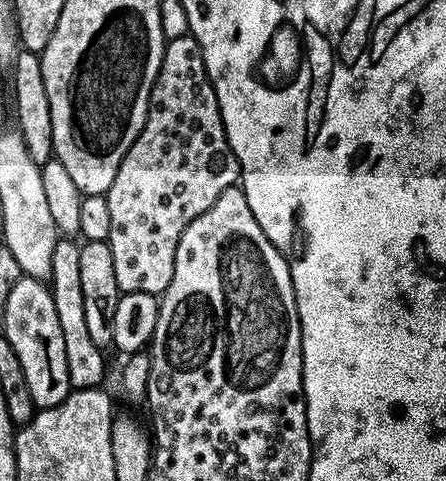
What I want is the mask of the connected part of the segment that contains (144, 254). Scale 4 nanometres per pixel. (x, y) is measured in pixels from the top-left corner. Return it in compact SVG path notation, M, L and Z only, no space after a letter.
M190 32L185 36L177 36L170 39L163 48L161 68L159 69L157 80L151 89L145 124L141 128L139 135L133 140L131 147L125 152L121 164L117 168L117 176L113 176L113 184L107 189L106 193L107 203L109 204L109 236L106 242L113 252L113 276L117 280L119 291L123 294L162 295L163 290L169 288L169 280L173 280L175 253L177 252L179 237L185 232L185 228L194 218L201 216L201 212L205 212L212 206L217 200L217 196L221 196L221 192L225 192L230 186L236 185L240 178L239 158L233 152L233 148L227 139L227 133L223 127L223 113L219 110L219 98L215 94L215 85L207 78L207 69L205 68L205 60L201 52L201 44L197 44L197 40Z

